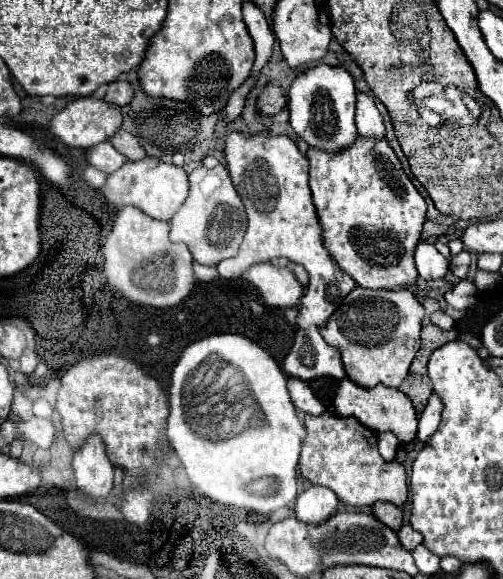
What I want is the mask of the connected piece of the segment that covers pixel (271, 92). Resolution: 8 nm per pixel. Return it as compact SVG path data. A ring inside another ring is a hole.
M268 84L256 100L256 110L262 116L276 116L284 106L286 106L286 102L282 96L282 90L274 84ZM280 100L282 100L282 106L280 106Z

